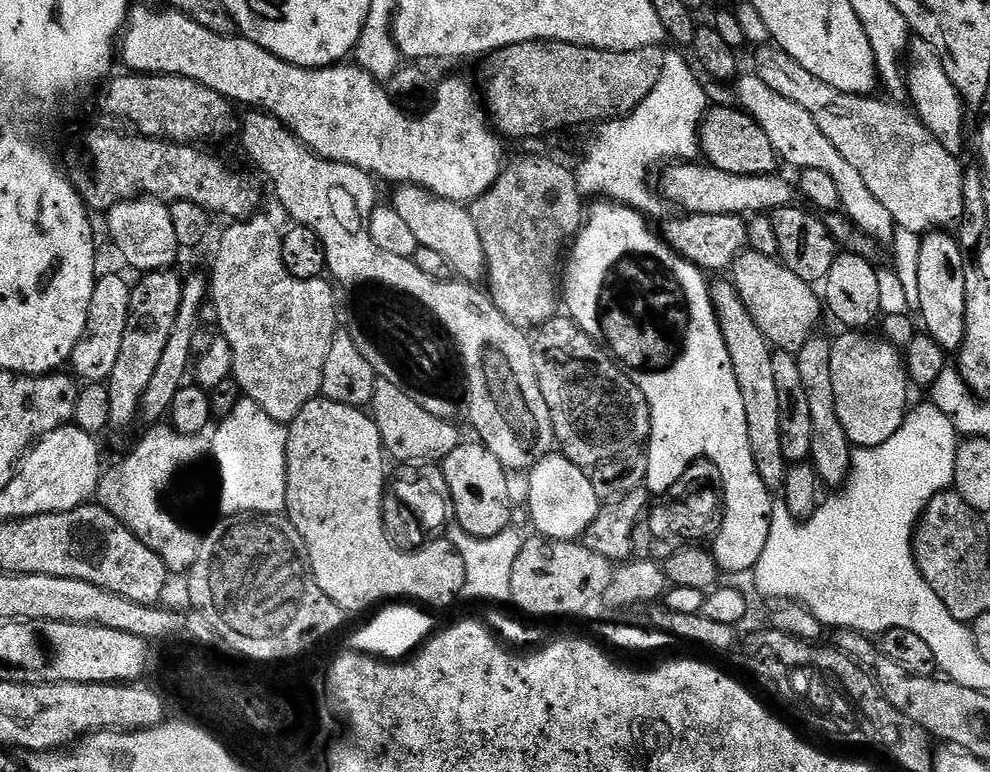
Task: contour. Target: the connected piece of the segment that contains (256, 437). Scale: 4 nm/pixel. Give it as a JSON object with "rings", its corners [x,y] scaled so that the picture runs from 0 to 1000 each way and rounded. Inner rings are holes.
{"rings":[[[243,516],[240,526],[226,544],[217,551],[218,561],[212,570],[212,585],[218,589],[222,610],[222,658],[227,670],[243,666],[283,666],[289,659],[289,578],[291,556],[282,549],[256,518]]]}

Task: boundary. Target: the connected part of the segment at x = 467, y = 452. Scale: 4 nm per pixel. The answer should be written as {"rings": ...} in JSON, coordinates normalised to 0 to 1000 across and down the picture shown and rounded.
{"rings":[[[467,573],[446,597],[446,605],[451,630],[455,630],[459,674],[464,684],[479,697],[499,697],[514,684],[518,677],[514,613],[490,575]]]}

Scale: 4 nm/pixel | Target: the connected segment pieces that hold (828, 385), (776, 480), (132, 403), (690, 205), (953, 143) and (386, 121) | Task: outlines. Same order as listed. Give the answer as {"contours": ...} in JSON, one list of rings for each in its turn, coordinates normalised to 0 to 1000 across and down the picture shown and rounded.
{"contours":[[[[821,434],[820,439],[814,443],[814,448],[804,461],[804,468],[810,488],[810,505],[814,505],[814,521],[818,521],[818,547],[822,547],[818,600],[824,608],[829,628],[837,627],[840,635],[847,635],[857,626],[863,578],[855,567],[851,547],[846,547],[846,531],[842,521],[842,490],[838,490],[840,440],[828,434]]],[[[737,365],[720,367],[718,374],[723,415],[727,420],[733,453],[737,453],[737,469],[741,469],[741,490],[745,490],[745,505],[749,505],[749,522],[754,525],[754,557],[758,562],[758,588],[762,588],[766,619],[770,619],[770,624],[774,624],[778,635],[791,633],[798,602],[790,588],[786,500],[782,496],[780,468],[782,452],[770,427],[762,422],[762,412],[758,412],[758,402],[754,402],[742,370]]],[[[177,351],[147,352],[141,364],[133,368],[131,381],[131,407],[127,412],[127,433],[123,433],[123,453],[119,453],[119,469],[111,479],[107,501],[111,510],[111,547],[109,560],[112,563],[125,565],[141,539],[143,510],[160,479],[160,469],[168,455],[168,443],[176,427],[176,417],[184,396],[186,363],[177,358]]],[[[687,210],[670,219],[666,247],[670,258],[684,264],[695,277],[741,277],[755,281],[757,277],[779,277],[787,269],[801,268],[802,238],[791,233],[788,225],[779,228],[751,228],[733,225],[711,210]]],[[[928,49],[918,56],[915,69],[915,102],[917,106],[917,130],[925,150],[960,194],[963,199],[969,198],[969,192],[974,187],[974,145],[976,136],[968,122],[964,106],[956,101],[956,91],[952,91],[952,75],[939,60],[939,54]]],[[[140,8],[132,12],[129,30],[123,41],[123,51],[119,57],[119,73],[125,76],[125,83],[130,95],[133,96],[157,96],[160,98],[183,98],[184,101],[192,101],[196,106],[204,106],[204,111],[212,111],[212,117],[216,117],[220,123],[226,124],[235,136],[252,135],[249,139],[255,142],[270,145],[278,155],[282,155],[303,185],[309,188],[314,197],[326,207],[336,207],[342,212],[353,212],[362,220],[372,224],[373,228],[381,234],[393,233],[396,241],[415,241],[418,244],[427,244],[429,249],[437,249],[439,254],[444,254],[448,259],[454,259],[460,264],[470,267],[476,266],[477,260],[491,251],[499,241],[499,236],[503,236],[503,231],[509,224],[511,216],[511,206],[509,207],[509,187],[510,183],[499,170],[495,152],[485,135],[481,131],[481,119],[477,115],[477,109],[473,104],[468,104],[465,98],[457,98],[454,104],[448,104],[439,110],[438,128],[435,131],[434,139],[425,150],[411,150],[409,141],[405,139],[401,131],[397,130],[392,122],[391,113],[387,108],[382,106],[374,96],[364,87],[354,85],[344,80],[333,88],[303,88],[299,83],[289,80],[285,75],[281,75],[277,70],[273,70],[269,65],[265,65],[265,60],[261,60],[257,54],[247,52],[245,47],[239,44],[236,47],[225,47],[224,44],[212,44],[212,39],[208,39],[208,34],[200,34],[200,28],[196,28],[192,23],[188,23],[188,18],[177,13],[169,13],[170,16],[161,16],[158,10],[140,10]]]]}

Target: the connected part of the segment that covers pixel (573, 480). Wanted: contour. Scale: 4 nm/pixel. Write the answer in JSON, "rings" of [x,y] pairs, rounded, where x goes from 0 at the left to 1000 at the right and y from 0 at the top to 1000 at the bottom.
{"rings":[[[556,588],[535,608],[531,620],[533,620],[533,663],[537,667],[538,681],[545,688],[542,690],[555,699],[585,701],[608,657],[606,646],[600,640],[597,615],[591,608],[580,604],[580,598],[573,596],[569,588]]]}

